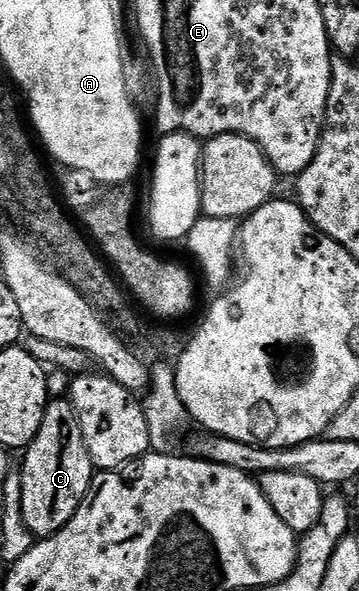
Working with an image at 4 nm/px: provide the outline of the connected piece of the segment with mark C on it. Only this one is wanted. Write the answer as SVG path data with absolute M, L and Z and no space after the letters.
M49 399L46 414L42 418L42 426L38 426L38 434L28 444L23 456L24 465L19 465L18 468L22 482L22 518L32 531L33 537L52 536L58 530L62 530L62 526L66 526L66 522L70 522L70 518L74 518L78 506L90 490L94 475L90 450L86 446L86 438L82 434L82 426L78 422L78 414L71 399Z

